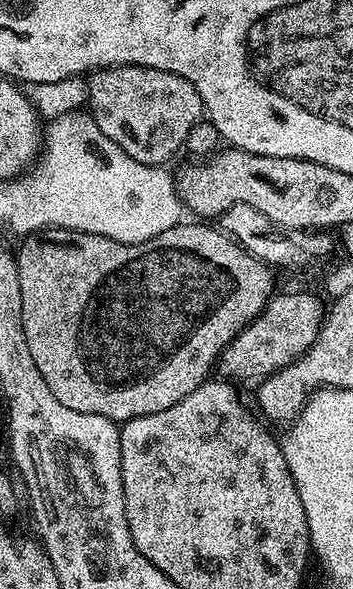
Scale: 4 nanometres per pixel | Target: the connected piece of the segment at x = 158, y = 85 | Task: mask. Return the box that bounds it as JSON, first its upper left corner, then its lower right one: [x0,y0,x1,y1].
[88,64,204,166]

